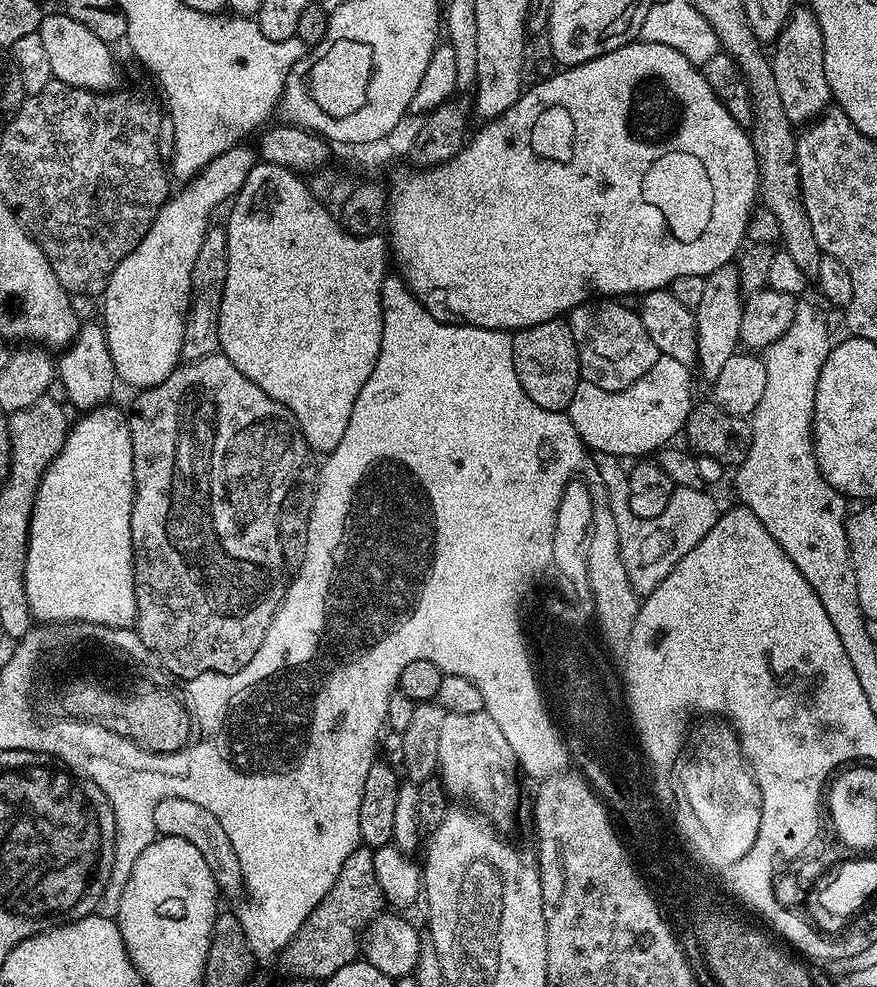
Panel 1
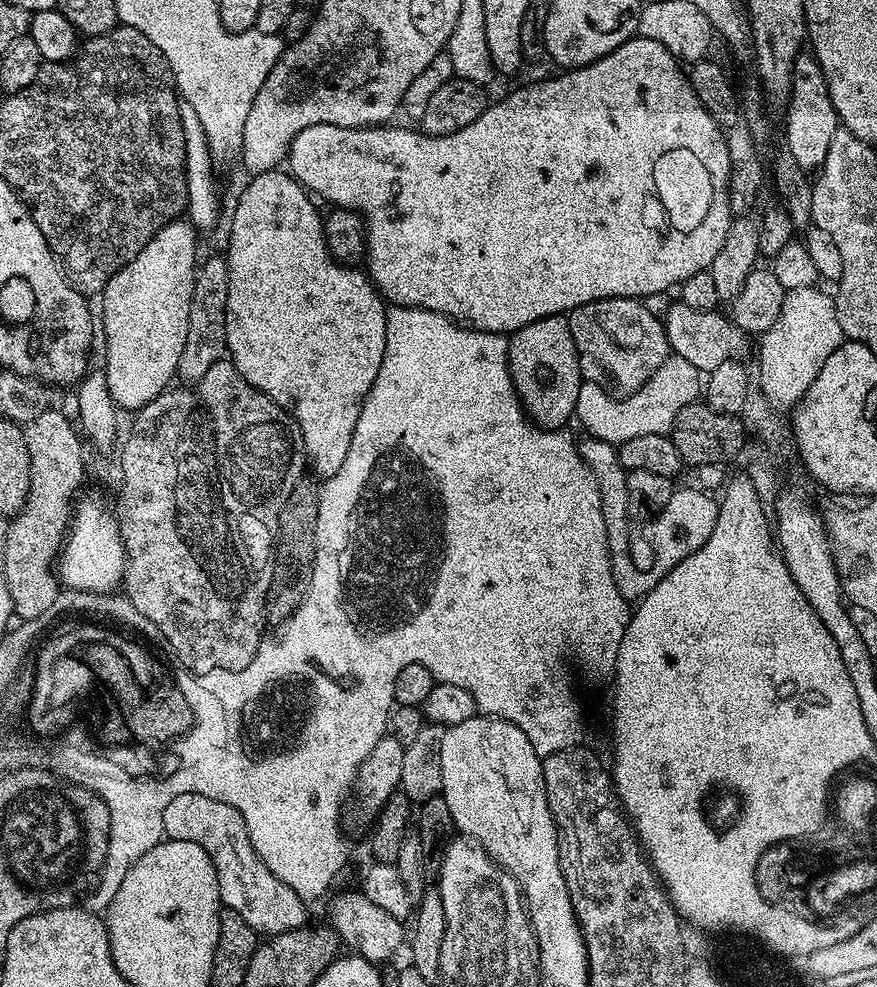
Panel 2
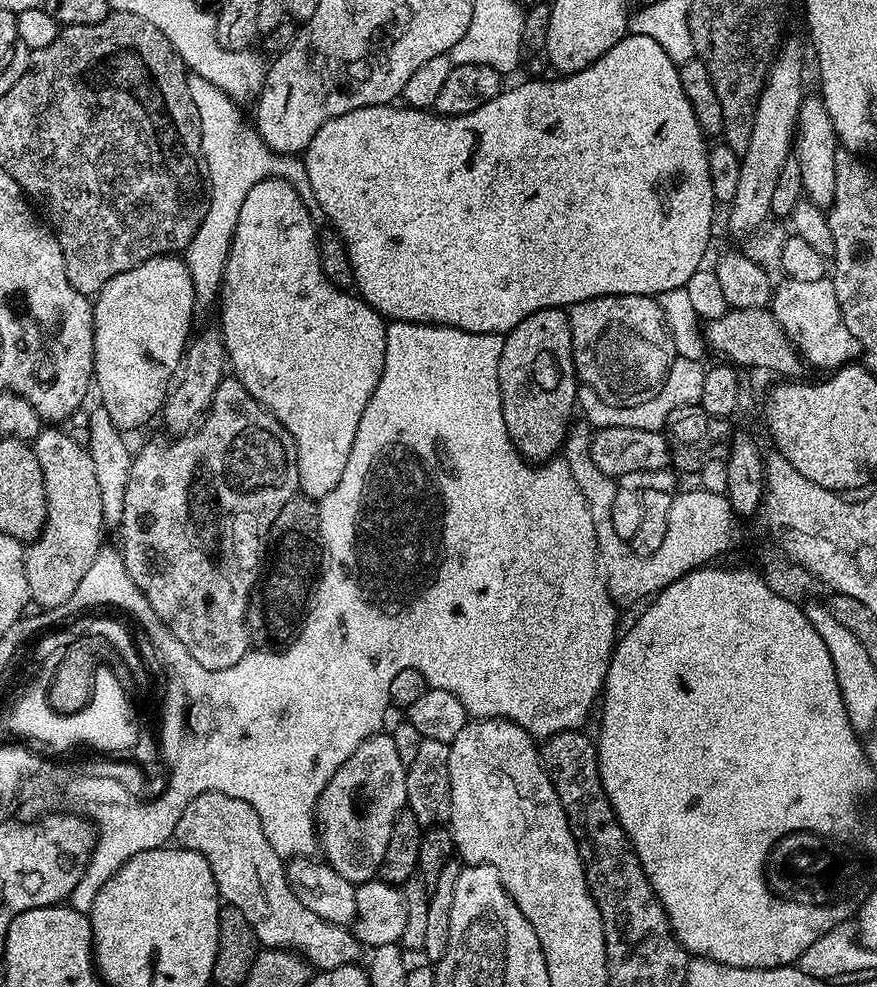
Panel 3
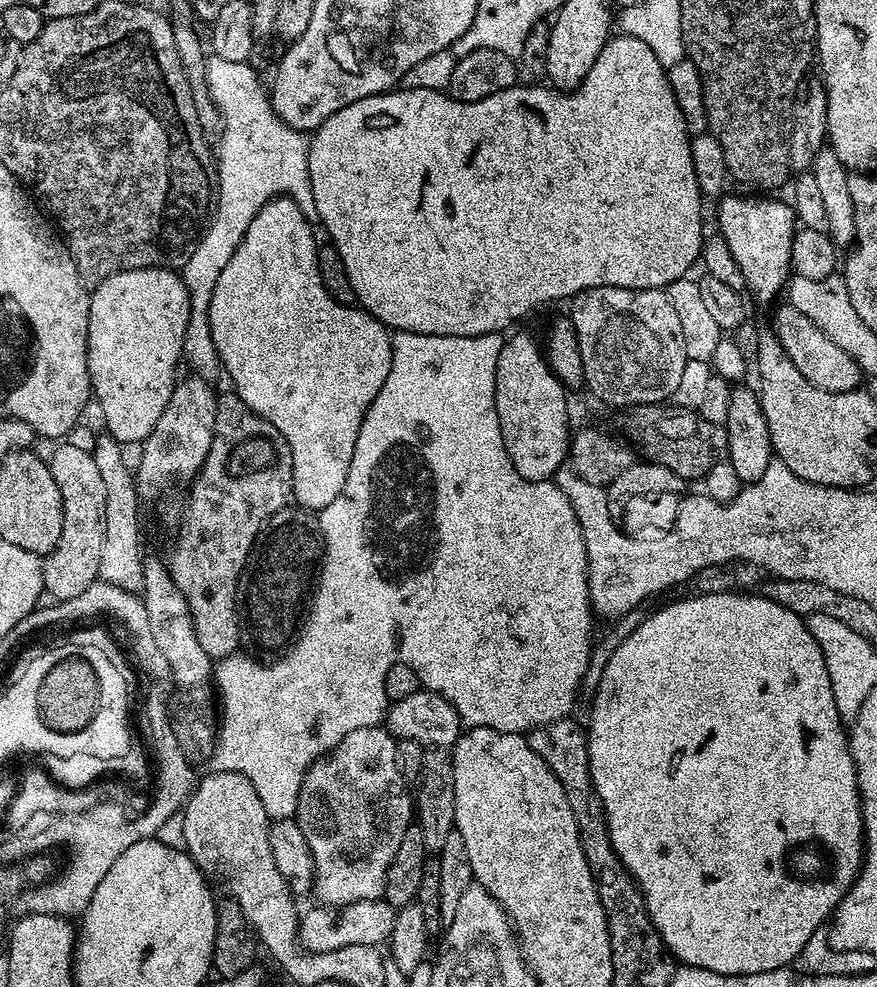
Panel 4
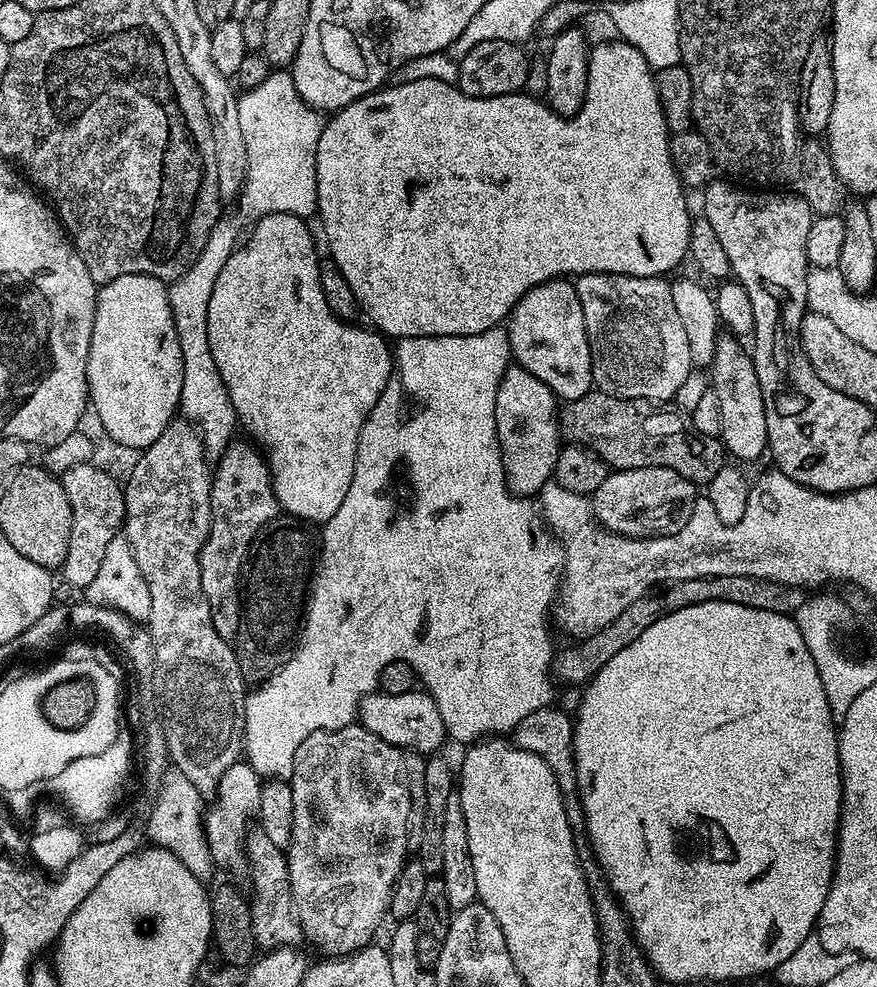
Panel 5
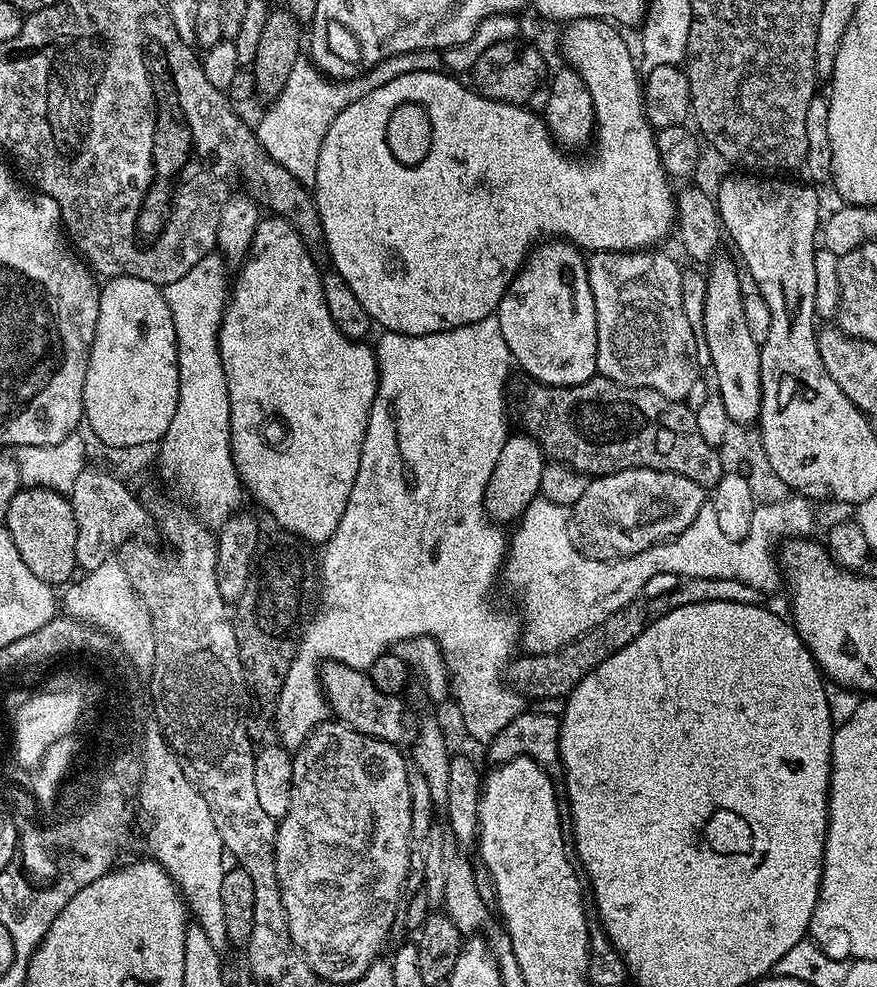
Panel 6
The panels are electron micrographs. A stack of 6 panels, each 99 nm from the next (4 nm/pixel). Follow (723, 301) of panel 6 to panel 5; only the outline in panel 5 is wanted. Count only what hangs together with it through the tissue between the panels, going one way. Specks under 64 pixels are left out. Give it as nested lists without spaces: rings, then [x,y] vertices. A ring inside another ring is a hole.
[[[736,338],[717,339],[716,353],[710,367],[710,387],[718,394],[718,410],[722,414],[722,430],[719,439],[727,455],[733,461],[756,460],[768,452],[766,430],[766,406],[762,398],[762,386],[754,370],[749,349]]]

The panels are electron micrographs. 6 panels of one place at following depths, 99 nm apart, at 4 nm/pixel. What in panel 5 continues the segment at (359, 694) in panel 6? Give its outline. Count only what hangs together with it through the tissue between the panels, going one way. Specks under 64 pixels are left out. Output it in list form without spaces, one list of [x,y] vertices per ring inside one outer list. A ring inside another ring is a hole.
[[[379,690],[367,693],[360,698],[358,720],[366,730],[370,730],[370,734],[378,734],[378,738],[401,750],[436,754],[441,751],[444,740],[446,741],[444,719],[438,710],[436,699],[424,690],[389,696]]]

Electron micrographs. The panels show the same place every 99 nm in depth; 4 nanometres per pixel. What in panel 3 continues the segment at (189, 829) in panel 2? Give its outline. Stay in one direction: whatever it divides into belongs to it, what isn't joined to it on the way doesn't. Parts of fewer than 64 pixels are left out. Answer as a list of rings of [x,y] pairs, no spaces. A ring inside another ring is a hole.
[[[204,792],[194,796],[178,818],[174,840],[179,847],[200,852],[202,858],[210,862],[210,870],[214,874],[221,901],[246,914],[246,922],[254,926],[256,939],[264,948],[286,948],[298,952],[316,970],[355,964],[361,959],[359,956],[362,945],[351,927],[318,918],[318,914],[306,910],[306,906],[302,906],[302,902],[294,898],[285,861],[276,853],[274,846],[266,842],[266,834],[262,834],[262,822],[258,814],[249,804],[242,802],[242,798],[216,792]]]

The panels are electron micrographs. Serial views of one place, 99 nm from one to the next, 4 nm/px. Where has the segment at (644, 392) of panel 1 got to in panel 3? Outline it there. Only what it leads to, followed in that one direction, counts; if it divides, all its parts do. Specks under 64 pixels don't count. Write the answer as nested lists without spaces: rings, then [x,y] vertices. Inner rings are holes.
[[[677,356],[673,360],[658,394],[654,394],[654,398],[642,402],[636,408],[634,406],[626,406],[625,408],[610,406],[606,402],[602,402],[602,398],[598,398],[598,394],[594,394],[594,390],[585,384],[580,384],[576,389],[576,408],[579,415],[587,420],[593,429],[630,426],[638,430],[659,432],[667,425],[670,414],[674,414],[674,410],[699,405],[702,398],[702,378],[705,371],[705,365],[701,361],[691,361],[690,358]]]

